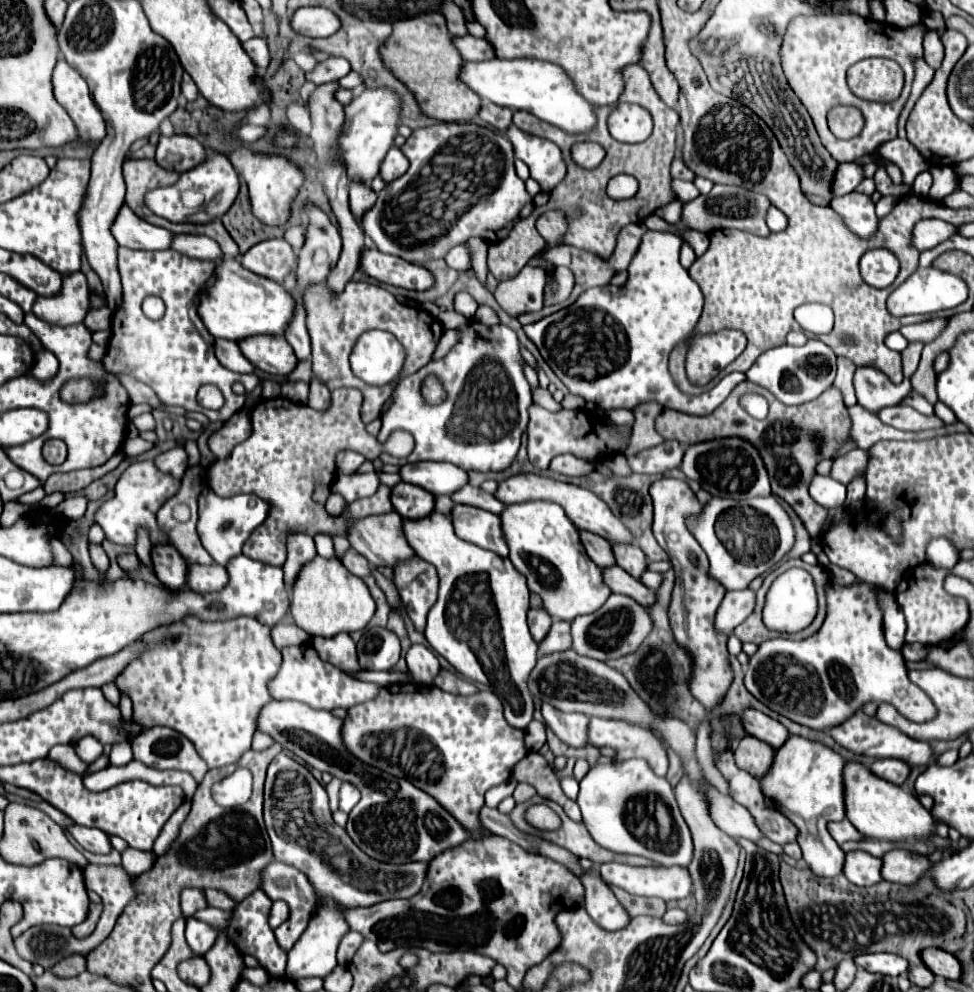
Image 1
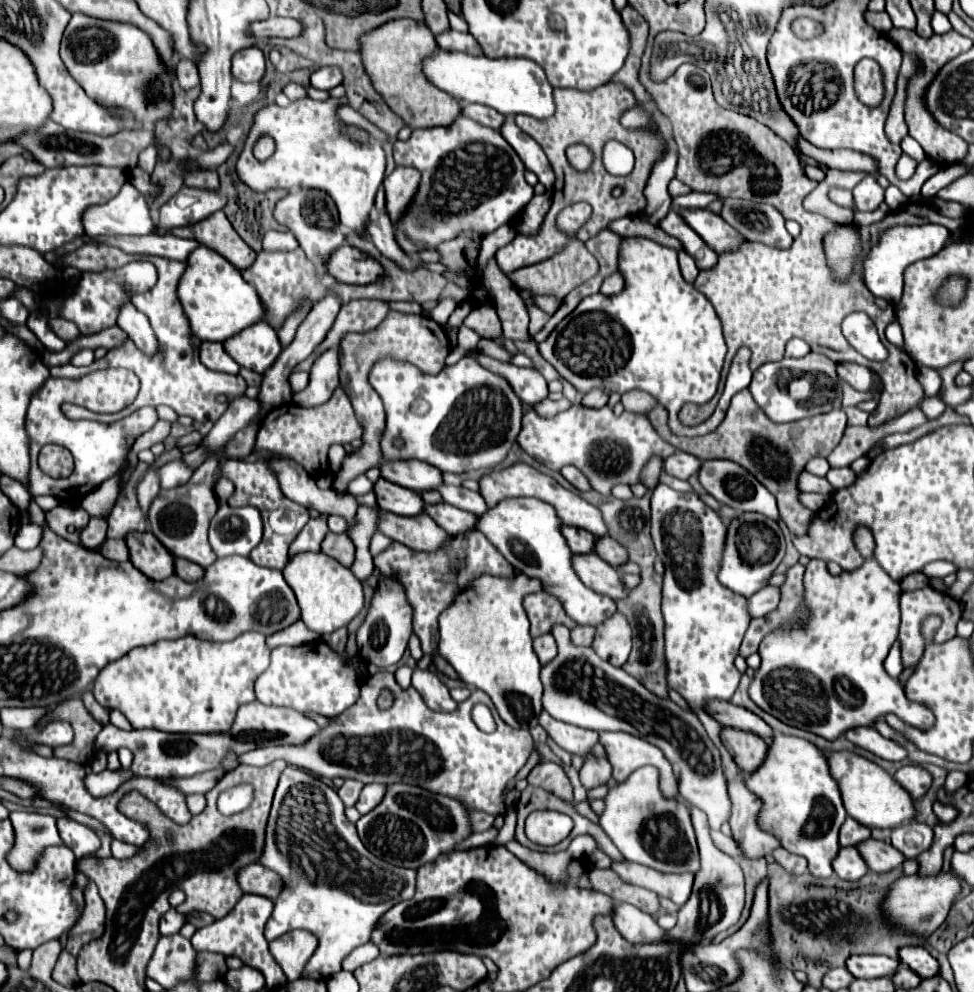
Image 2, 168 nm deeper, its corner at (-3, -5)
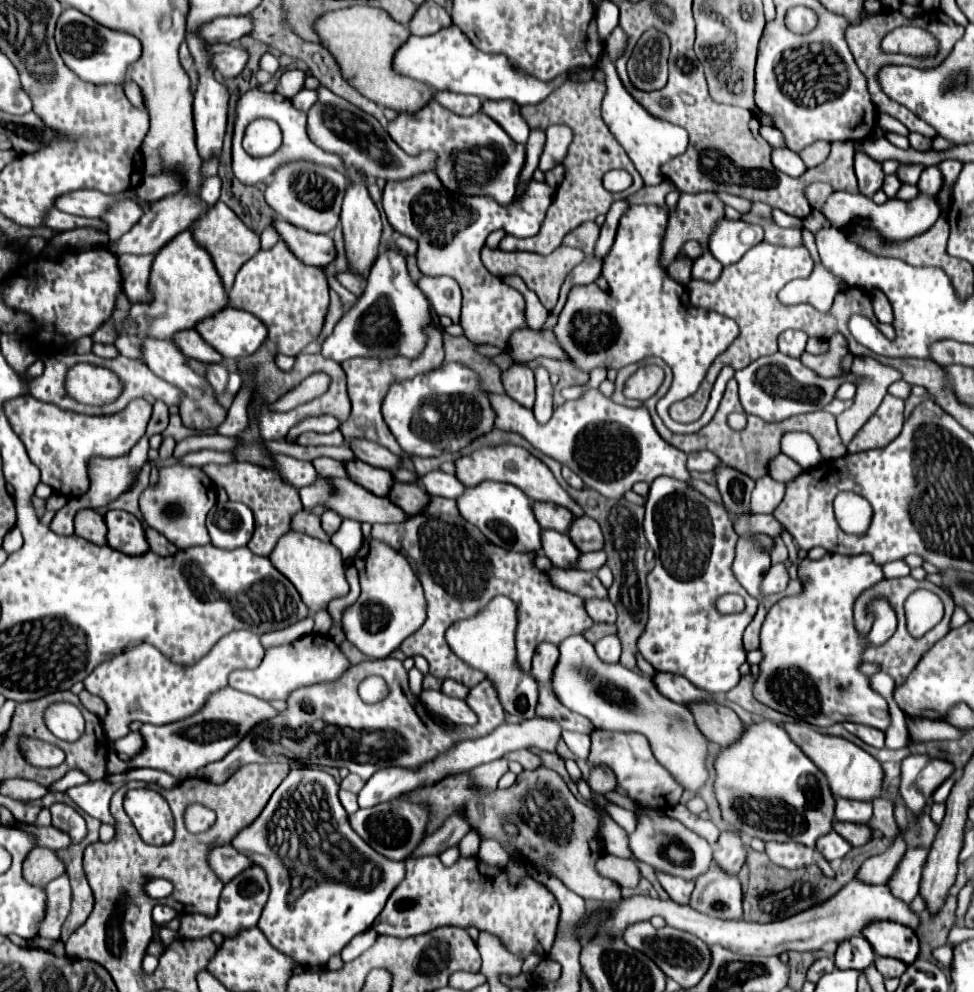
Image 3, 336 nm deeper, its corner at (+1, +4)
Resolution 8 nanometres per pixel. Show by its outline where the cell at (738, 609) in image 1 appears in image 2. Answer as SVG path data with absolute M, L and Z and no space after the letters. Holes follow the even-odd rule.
M766 586L758 590L752 598L748 598L748 610L752 618L760 618L768 612L772 612L780 602L780 588L778 586Z

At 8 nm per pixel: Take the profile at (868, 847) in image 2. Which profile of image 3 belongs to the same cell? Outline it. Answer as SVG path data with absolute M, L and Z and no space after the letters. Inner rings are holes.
M834 823L834 831L840 833L844 839L848 839L848 843L852 847L862 847L872 839L872 831L868 825L860 825L860 823Z

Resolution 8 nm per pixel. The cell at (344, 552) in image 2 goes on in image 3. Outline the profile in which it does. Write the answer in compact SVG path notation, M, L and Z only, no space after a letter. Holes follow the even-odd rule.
M306 511L296 513L296 519L292 519L292 529L300 531L300 533L306 533L306 535L310 535L310 537L316 537L316 539L320 539L320 541L324 541L324 543L330 541L330 535L322 529L318 517L316 517L316 515L310 515L310 513L306 513Z

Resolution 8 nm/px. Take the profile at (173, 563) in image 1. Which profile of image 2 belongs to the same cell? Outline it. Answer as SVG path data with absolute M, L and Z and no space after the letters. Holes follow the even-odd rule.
M128 532L124 538L130 562L148 578L164 580L174 574L172 554L156 540L152 532Z

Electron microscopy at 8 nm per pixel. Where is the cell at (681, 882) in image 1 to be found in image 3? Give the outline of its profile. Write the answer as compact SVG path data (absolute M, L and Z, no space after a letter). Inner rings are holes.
M654 871L660 885L664 887L664 891L670 895L672 901L676 903L688 903L688 897L694 889L694 881L692 879L682 879L682 877L674 877L674 875L668 875L668 873L660 873L660 871Z

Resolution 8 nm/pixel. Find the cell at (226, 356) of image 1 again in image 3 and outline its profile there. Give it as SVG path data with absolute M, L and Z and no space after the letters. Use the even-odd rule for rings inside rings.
M196 329L176 333L176 335L172 335L172 339L174 339L174 343L178 343L180 351L186 357L192 357L202 363L222 363L222 355L212 345L208 345Z

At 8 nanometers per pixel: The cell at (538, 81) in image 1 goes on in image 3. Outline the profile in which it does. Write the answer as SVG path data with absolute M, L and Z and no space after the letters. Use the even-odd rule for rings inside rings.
M452 25L452 29L442 29L436 35L412 35L410 41L398 49L394 57L394 69L406 77L426 83L428 87L434 87L436 91L448 89L454 93L478 95L482 99L510 99L518 105L536 105L544 101L544 97L548 97L548 93L561 86L568 77L563 73L553 81L544 82L524 71L518 71L506 55L478 51L456 25Z

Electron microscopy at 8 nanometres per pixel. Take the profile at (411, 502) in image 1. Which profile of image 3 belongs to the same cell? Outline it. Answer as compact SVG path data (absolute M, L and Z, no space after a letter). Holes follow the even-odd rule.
M350 461L350 463L346 463L346 469L348 469L348 475L352 481L356 481L358 485L362 485L364 489L368 489L370 493L374 493L378 497L388 497L392 485L394 485L394 477L390 471L376 469L362 461Z

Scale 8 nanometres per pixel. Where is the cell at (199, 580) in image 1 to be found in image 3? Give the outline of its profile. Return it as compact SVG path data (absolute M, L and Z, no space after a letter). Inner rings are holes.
M148 529L148 543L150 543L150 549L160 555L160 557L172 557L178 553L176 545L172 545L168 539L164 539L160 533L156 533L154 529Z

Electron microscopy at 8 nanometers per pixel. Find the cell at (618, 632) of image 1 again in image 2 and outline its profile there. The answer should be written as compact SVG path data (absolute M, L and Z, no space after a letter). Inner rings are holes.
M616 612L612 618L596 626L592 648L602 660L610 662L612 666L622 666L628 660L632 648L632 628L628 620Z

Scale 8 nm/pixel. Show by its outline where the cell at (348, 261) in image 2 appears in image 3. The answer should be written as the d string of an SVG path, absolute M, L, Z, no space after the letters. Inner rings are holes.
M284 219L274 221L276 231L286 241L286 245L300 257L300 261L316 267L326 267L336 259L336 247L330 235L314 235L294 225L288 225Z

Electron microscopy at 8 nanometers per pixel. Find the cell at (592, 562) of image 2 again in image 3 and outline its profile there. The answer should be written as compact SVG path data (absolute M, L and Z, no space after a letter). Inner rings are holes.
M544 531L544 555L552 561L554 567L574 569L580 557L580 551L570 541L568 535L562 535L556 531Z

